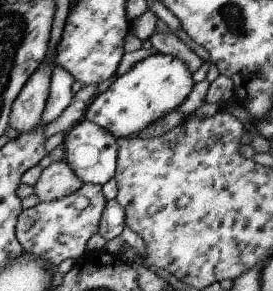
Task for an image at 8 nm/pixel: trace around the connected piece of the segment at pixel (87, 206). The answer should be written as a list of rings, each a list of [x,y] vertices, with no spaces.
[[[84,184],[72,195],[23,210],[16,226],[16,239],[25,254],[44,260],[55,270],[66,259],[77,260],[86,253],[87,242],[98,233],[106,203],[101,186]]]

